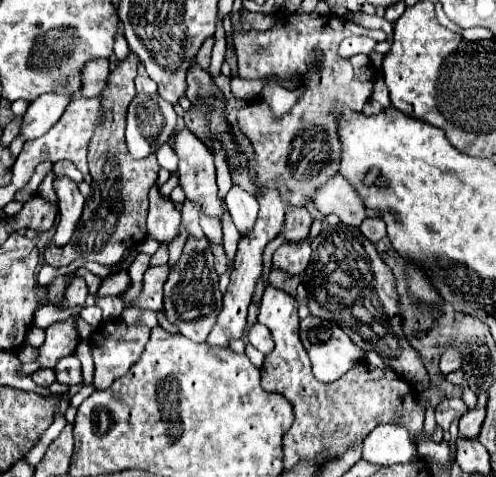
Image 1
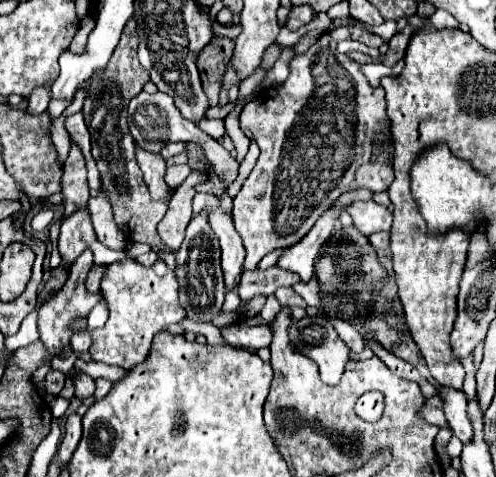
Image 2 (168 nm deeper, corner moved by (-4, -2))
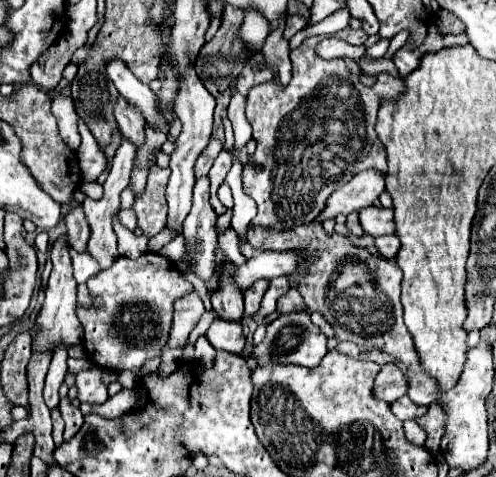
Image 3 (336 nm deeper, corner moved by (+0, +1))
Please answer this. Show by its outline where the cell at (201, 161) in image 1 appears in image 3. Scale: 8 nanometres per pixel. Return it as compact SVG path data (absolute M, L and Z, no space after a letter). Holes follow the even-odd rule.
M225 257L221 265L221 277L219 277L219 287L211 295L213 309L221 319L227 321L241 321L243 317L243 293L233 285L233 261Z

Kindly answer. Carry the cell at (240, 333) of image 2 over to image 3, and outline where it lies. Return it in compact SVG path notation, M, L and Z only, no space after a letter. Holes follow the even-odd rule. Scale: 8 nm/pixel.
M217 317L205 335L215 349L223 349L229 353L241 353L245 345L241 321L221 321Z

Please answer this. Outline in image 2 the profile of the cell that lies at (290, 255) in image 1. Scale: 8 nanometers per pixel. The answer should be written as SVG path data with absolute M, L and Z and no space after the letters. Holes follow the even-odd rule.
M267 268L267 270L245 270L241 274L241 284L237 286L237 292L243 302L255 298L255 296L269 296L281 286L293 286L299 282L299 276L293 276L293 272L281 272L281 268Z

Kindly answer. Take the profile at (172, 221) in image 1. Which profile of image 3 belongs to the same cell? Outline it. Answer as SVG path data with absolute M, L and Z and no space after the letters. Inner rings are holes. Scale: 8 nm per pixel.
M119 97L115 105L115 119L121 135L129 137L129 141L133 141L137 149L141 149L141 145L145 145L145 119L141 117L141 113L137 113L133 105L125 103L125 99Z

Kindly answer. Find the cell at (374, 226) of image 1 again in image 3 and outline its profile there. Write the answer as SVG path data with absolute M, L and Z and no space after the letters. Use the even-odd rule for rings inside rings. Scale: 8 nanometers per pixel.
M381 235L381 237L375 237L375 247L383 257L393 259L399 251L399 239L395 235Z

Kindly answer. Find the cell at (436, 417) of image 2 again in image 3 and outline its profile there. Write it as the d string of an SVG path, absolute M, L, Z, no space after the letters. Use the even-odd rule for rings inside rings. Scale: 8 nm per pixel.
M405 395L405 397L401 397L399 401L391 403L391 411L393 411L401 421L407 421L407 419L417 419L417 417L425 415L425 413L427 413L427 407L413 403L413 401Z

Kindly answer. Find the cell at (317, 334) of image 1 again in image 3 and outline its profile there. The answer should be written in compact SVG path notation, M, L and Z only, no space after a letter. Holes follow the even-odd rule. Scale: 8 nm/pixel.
M291 313L281 315L271 325L267 325L267 337L263 343L253 347L253 355L259 359L259 365L265 363L293 363L303 367L317 367L327 353L327 337L311 323L309 313Z

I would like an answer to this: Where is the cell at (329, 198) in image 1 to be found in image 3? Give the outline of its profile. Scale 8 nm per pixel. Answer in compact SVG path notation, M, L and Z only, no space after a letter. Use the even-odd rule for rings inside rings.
M369 205L359 211L359 221L361 221L363 231L371 237L379 237L379 235L387 235L387 233L395 231L393 209Z

